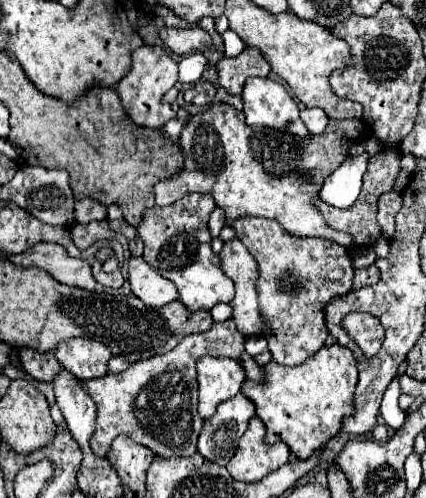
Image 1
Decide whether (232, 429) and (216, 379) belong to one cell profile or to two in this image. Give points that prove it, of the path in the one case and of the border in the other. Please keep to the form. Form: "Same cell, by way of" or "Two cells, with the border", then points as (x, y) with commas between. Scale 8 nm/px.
Two cells, with the border (204, 420), (211, 418), (221, 402), (229, 400), (229, 398), (233, 398), (233, 396), (240, 393)

